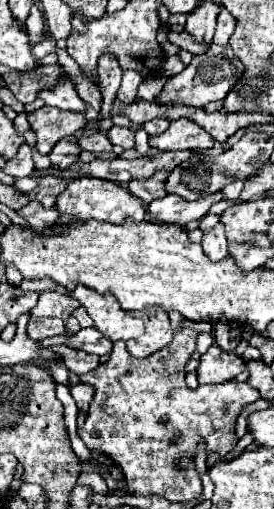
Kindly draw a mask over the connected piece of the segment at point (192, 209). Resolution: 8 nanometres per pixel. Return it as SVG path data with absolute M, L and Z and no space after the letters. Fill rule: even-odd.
M222 192L216 194L204 194L204 198L198 198L194 202L188 202L176 194L168 194L160 200L154 200L148 206L148 216L154 222L162 222L162 224L178 224L178 226L186 226L192 220L200 220L202 216L208 214L210 206L224 200Z

